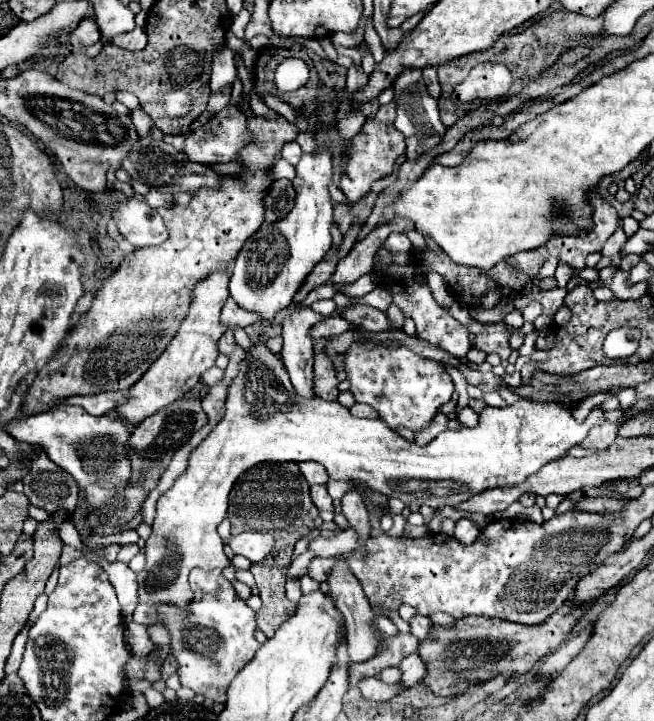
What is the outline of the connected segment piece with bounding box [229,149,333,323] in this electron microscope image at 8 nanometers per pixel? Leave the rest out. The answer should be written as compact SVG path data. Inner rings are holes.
M319 149L315 155L303 153L295 169L295 207L285 219L267 225L269 233L275 233L275 237L279 235L281 239L285 239L285 243L261 243L261 231L257 231L239 251L229 281L229 295L235 299L235 303L261 315L265 323L271 323L281 309L293 303L293 295L299 291L299 285L303 285L307 273L311 273L311 269L325 257L327 249L331 249L333 245L329 233L333 223L333 203L327 189L329 181L333 179L329 151Z

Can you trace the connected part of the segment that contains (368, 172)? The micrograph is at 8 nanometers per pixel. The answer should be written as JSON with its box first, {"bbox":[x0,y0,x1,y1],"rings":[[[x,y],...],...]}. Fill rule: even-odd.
{"bbox":[339,105,405,201],"rings":[[[383,105],[375,113],[373,119],[367,119],[361,131],[349,141],[347,149],[347,165],[345,165],[345,175],[339,181],[339,189],[345,193],[349,201],[359,201],[369,193],[369,185],[377,179],[383,179],[385,175],[393,173],[393,165],[399,155],[405,153],[405,139],[403,135],[395,129],[395,105]]]}

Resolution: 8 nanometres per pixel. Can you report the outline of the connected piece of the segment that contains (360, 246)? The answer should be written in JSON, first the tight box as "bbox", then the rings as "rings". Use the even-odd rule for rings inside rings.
{"bbox":[331,219,415,285],"rings":[[[393,219],[393,221],[387,221],[379,227],[375,227],[373,231],[369,231],[369,235],[365,239],[357,241],[355,247],[349,251],[349,255],[339,261],[337,271],[331,277],[331,283],[349,285],[349,283],[355,283],[359,277],[371,273],[375,253],[379,251],[383,241],[389,237],[389,233],[395,233],[395,231],[405,233],[405,231],[411,231],[413,227],[415,225],[411,225],[411,221]]]}

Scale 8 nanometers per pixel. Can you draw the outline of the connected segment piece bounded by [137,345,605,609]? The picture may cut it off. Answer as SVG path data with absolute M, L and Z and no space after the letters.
M253 345L245 359L239 363L239 375L233 379L227 391L227 409L223 419L215 425L215 429L191 451L187 469L183 475L179 475L173 483L173 487L163 493L157 501L157 513L153 521L153 533L147 539L145 547L145 569L137 573L139 583L139 601L151 603L151 605L177 605L179 609L185 609L193 597L193 591L189 587L189 571L199 567L205 571L217 569L217 567L229 567L231 561L223 553L223 541L217 533L217 525L227 517L227 497L233 487L233 483L239 479L241 473L251 469L257 463L265 461L317 461L321 463L329 479L353 479L371 491L379 491L385 497L397 497L405 505L429 505L433 509L441 505L459 505L467 501L469 497L489 489L489 487L505 487L525 481L529 475L537 473L543 465L547 465L553 459L563 457L573 445L581 443L591 427L605 421L603 411L597 407L589 413L589 417L579 425L571 417L571 405L561 401L529 401L521 399L515 405L509 405L505 409L497 407L485 407L479 413L479 425L473 429L457 429L457 431L443 431L439 437L435 437L431 443L419 447L413 441L403 439L397 431L389 429L389 425L383 425L379 419L357 419L349 413L347 407L343 407L339 401L323 401L319 397L303 399L297 393L293 393L291 383L287 383L285 377L287 369L279 355L271 353L265 345Z

